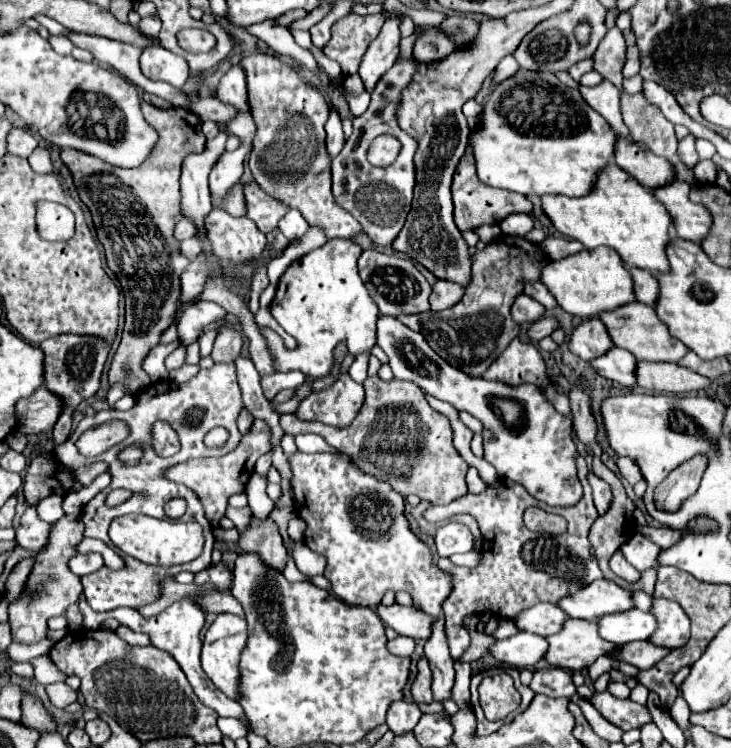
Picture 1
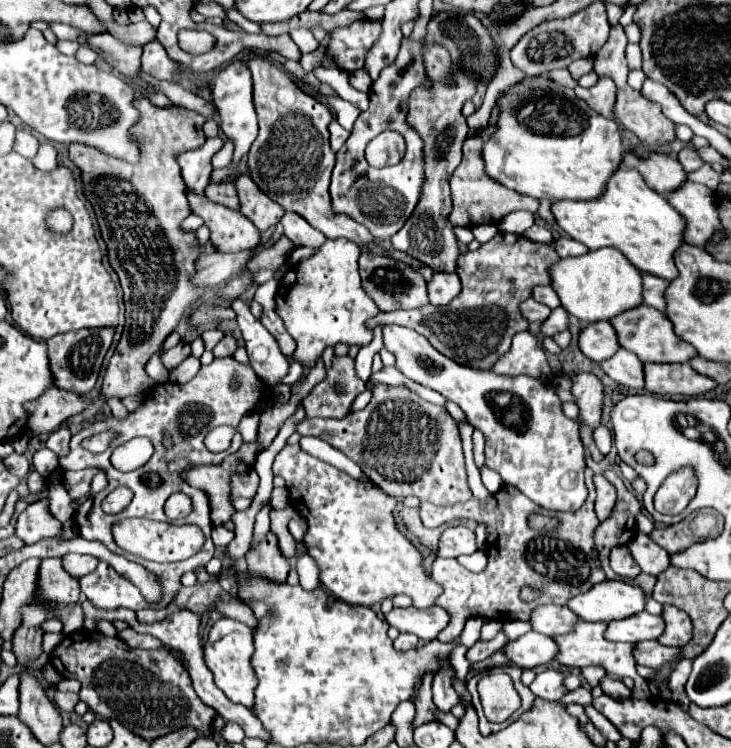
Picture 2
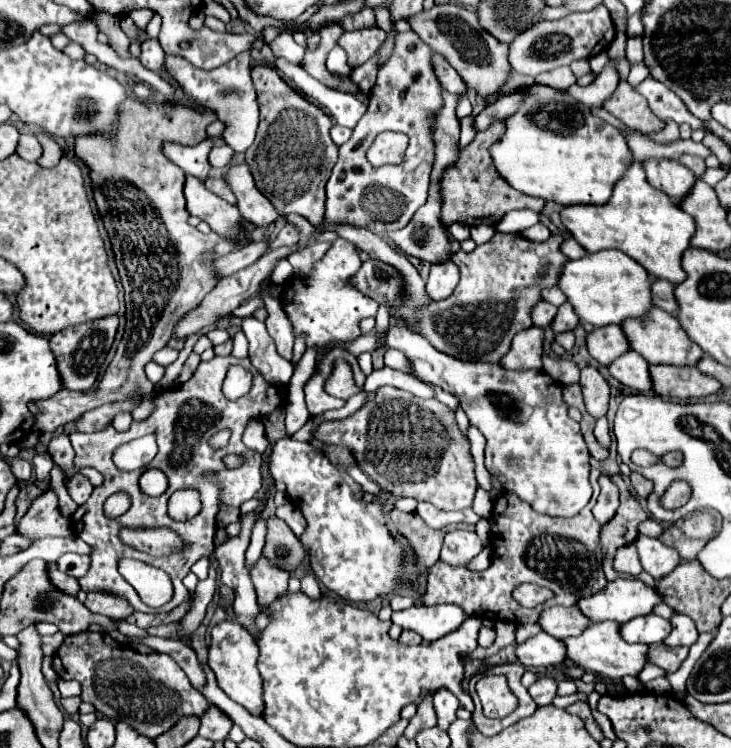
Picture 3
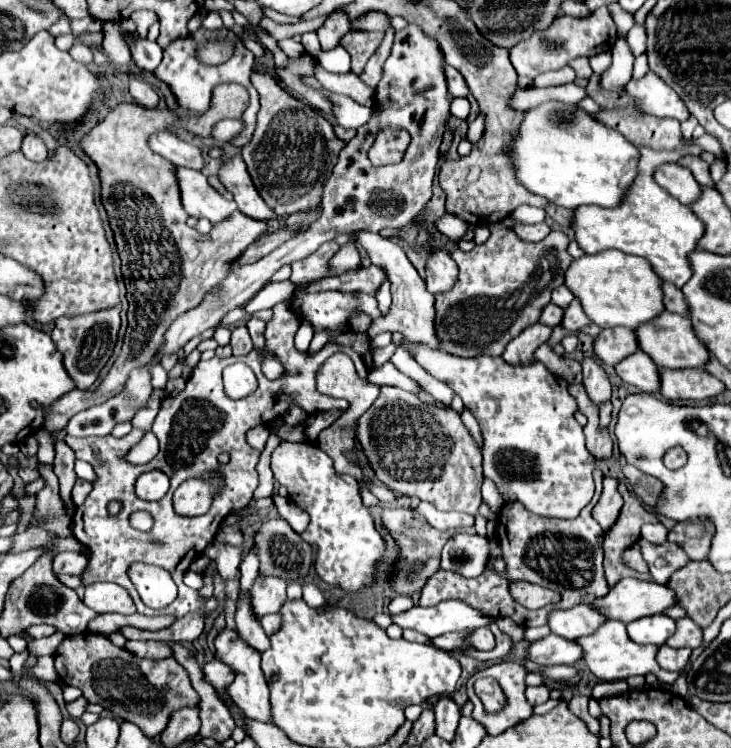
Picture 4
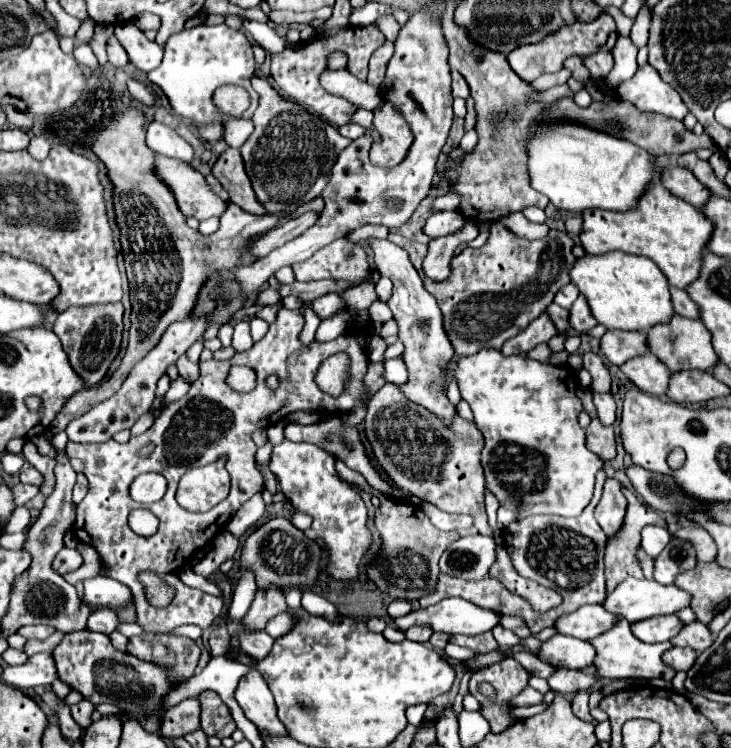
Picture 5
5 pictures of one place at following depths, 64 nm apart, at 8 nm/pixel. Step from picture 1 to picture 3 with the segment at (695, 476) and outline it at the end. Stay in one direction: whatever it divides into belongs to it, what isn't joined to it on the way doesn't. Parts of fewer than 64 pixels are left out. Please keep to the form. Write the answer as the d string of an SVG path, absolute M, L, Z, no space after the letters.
M674 482L666 490L666 496L662 496L662 504L666 504L666 508L680 508L680 504L684 504L688 498L690 488L686 488L686 482Z

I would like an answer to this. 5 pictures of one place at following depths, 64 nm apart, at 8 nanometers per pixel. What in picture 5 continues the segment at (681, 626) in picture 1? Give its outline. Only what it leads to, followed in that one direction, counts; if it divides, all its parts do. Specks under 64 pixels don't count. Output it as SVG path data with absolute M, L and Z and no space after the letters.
M692 622L692 624L686 624L686 628L682 628L682 632L678 636L674 636L674 640L670 640L670 642L676 646L688 646L696 652L704 652L712 644L712 640L714 640L714 636L706 624Z

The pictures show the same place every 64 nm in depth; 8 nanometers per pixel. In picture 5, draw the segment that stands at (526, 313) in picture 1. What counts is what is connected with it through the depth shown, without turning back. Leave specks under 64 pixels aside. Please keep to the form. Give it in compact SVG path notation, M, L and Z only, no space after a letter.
M550 304L550 308L548 308L548 312L550 312L550 316L554 318L554 324L556 324L556 328L560 330L560 332L572 332L572 326L570 326L570 312L568 310L564 310L564 308L560 308L558 304Z

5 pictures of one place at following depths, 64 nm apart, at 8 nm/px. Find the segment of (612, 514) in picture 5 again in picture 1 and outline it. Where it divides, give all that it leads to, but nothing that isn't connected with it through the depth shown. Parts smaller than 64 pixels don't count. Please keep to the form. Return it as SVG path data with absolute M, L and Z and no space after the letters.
M594 472L588 474L588 482L590 482L590 486L592 486L596 510L598 510L598 514L602 516L602 514L606 514L606 510L608 510L610 504L612 504L612 490L610 490L610 486L608 486L602 478L598 478Z

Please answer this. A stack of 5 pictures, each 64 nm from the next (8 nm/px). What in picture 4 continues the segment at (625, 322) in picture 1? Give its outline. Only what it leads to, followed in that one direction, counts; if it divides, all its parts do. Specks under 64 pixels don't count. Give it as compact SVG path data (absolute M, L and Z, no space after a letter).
M664 312L662 316L658 316L658 320L652 320L650 324L644 324L642 328L638 328L638 344L640 344L640 350L646 350L650 358L662 368L672 368L672 370L702 368L710 360L710 350L696 336L692 320L672 312Z

